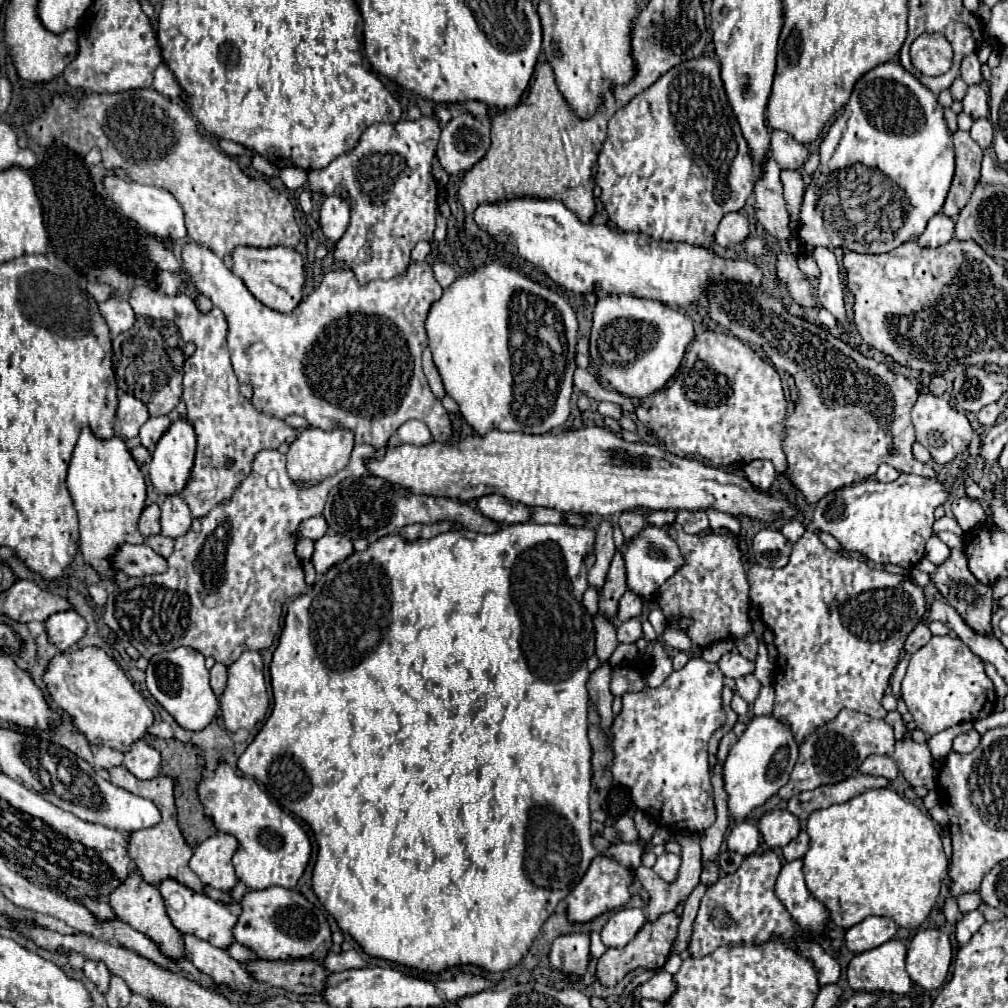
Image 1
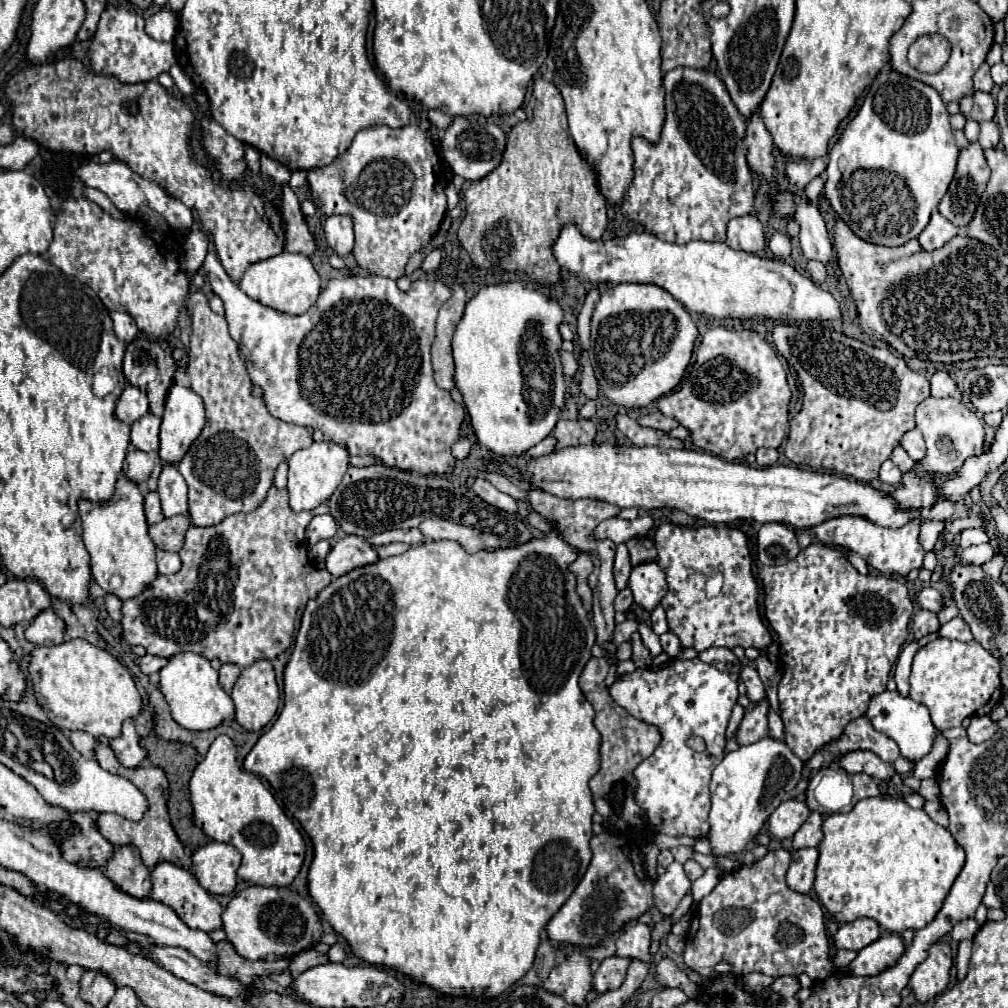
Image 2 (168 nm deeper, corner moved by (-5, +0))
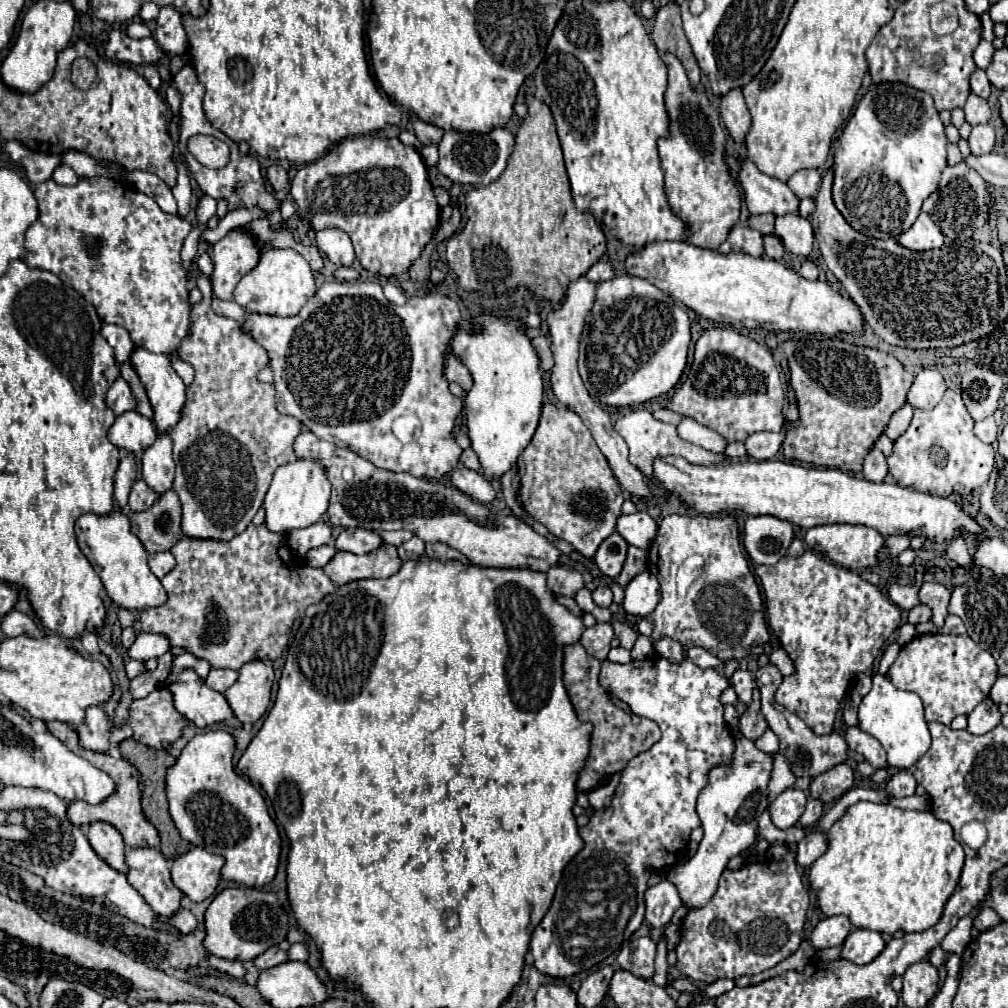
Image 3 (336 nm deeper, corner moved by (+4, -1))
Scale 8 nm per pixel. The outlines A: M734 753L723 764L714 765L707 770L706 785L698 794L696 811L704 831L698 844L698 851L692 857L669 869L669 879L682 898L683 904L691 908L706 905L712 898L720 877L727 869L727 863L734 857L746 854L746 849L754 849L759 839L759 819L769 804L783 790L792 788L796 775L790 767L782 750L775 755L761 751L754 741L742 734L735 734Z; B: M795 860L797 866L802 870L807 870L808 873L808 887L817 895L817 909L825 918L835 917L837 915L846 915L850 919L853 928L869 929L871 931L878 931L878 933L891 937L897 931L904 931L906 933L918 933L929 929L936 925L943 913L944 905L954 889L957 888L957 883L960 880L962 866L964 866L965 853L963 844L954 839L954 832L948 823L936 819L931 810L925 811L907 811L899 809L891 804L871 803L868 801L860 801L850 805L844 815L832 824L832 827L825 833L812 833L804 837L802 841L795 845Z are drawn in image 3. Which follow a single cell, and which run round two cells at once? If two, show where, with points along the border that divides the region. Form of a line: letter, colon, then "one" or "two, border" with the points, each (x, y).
A: two, border (773, 756), (772, 771), (768, 784), (769, 802)
B: two, border (825, 833), (826, 848), (810, 867)

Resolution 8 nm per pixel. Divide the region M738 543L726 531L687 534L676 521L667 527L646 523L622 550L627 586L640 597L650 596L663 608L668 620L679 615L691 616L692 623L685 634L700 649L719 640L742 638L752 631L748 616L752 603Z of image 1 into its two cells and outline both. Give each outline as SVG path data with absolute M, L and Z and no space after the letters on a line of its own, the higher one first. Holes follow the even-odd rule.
M676 521L667 525L667 531L676 540L686 564L660 586L653 599L659 608L663 608L666 619L679 615L691 616L692 623L685 634L700 649L719 640L742 638L751 632L751 619L748 616L752 605L750 586L741 556L742 548L738 548L739 540L726 531L687 534Z
M646 523L637 536L625 543L622 553L626 568L627 586L631 592L645 599L648 599L647 596L654 599L660 586L678 573L683 564L686 564L680 547L676 540L668 534L667 527L655 526L654 524Z

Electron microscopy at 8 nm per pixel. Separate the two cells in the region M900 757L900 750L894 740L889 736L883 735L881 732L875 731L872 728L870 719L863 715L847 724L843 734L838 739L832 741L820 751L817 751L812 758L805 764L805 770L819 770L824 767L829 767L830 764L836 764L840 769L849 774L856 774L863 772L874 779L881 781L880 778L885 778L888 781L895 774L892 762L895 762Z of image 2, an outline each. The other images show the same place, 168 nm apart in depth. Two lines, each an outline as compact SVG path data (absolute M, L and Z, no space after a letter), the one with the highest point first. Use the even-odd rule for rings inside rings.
M863 715L847 724L843 734L820 751L817 751L805 764L805 770L819 770L835 764L841 755L854 750L869 750L884 762L892 763L900 757L900 750L889 736L872 728L870 719Z
M869 750L847 752L841 755L835 764L849 774L863 772L878 781L881 781L880 778L885 778L885 781L888 781L895 774L892 763L884 762Z

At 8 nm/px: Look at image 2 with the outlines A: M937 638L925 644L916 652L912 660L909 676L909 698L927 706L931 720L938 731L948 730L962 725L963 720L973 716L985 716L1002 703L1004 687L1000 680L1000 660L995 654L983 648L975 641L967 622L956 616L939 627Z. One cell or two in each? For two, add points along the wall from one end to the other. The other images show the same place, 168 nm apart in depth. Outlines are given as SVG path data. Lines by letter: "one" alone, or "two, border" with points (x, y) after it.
A: two, border (939, 636), (961, 641), (973, 639)

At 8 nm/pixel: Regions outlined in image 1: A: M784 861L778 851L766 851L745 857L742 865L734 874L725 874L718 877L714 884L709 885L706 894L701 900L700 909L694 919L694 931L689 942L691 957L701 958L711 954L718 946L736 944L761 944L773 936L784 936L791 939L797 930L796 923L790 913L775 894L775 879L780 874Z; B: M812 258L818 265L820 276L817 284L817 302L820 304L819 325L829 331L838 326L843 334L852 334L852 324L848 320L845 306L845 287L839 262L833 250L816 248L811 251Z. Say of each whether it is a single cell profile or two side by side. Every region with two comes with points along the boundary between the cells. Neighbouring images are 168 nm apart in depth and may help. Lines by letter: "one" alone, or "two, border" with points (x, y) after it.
A: one
B: two, border (820, 307), (823, 306), (833, 316), (838, 325)

